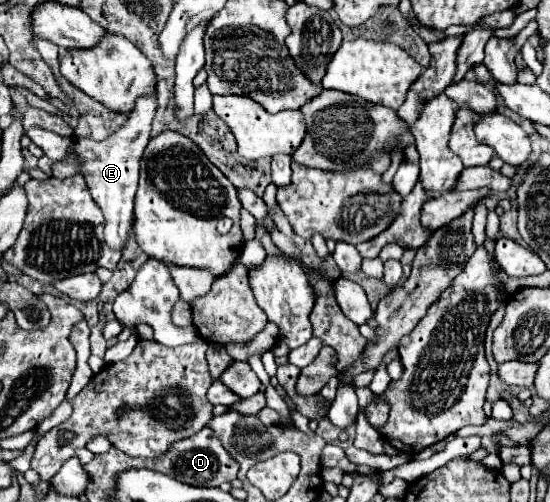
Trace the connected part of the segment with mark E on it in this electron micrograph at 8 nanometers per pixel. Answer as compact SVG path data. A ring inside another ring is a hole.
M144 96L138 98L136 108L128 114L126 124L116 130L110 138L102 142L94 142L88 138L64 138L58 136L50 130L44 130L40 126L28 128L26 136L44 150L44 154L52 162L60 162L70 154L76 154L80 172L86 180L86 186L94 198L94 202L100 206L106 218L104 234L106 234L106 244L114 250L122 250L126 244L126 234L132 228L132 210L134 210L134 192L138 188L138 174L140 174L140 158L142 152L150 140L150 124L156 114L156 96Z

